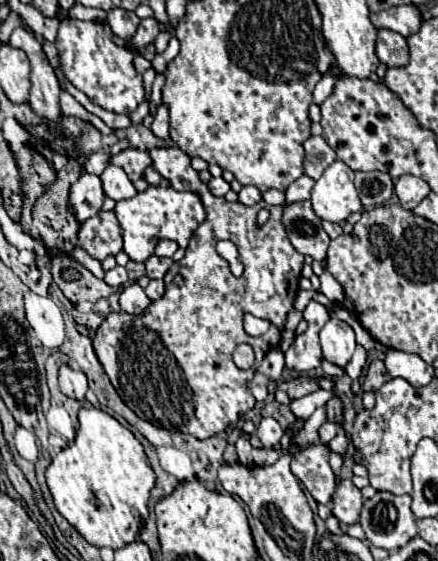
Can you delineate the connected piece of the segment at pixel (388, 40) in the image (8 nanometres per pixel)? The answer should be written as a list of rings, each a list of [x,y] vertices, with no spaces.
[[[378,30],[376,54],[388,68],[404,68],[404,64],[408,64],[406,38],[390,30]]]

